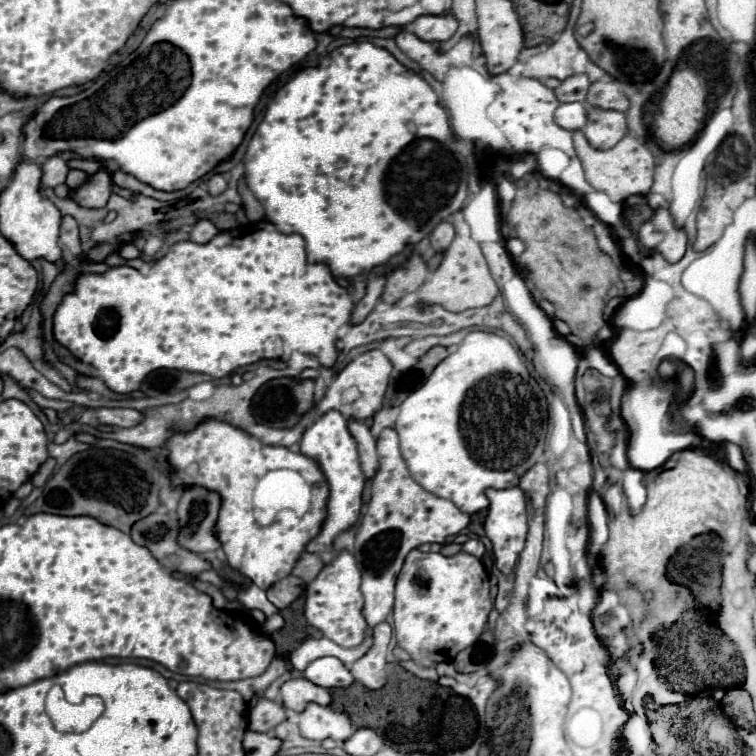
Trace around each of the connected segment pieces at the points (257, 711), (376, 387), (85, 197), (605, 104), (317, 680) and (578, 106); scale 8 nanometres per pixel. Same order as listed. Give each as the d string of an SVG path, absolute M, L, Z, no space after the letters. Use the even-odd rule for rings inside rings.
M262 697L262 699L258 699L258 703L248 713L248 727L250 727L250 731L268 733L276 725L280 725L284 719L286 719L284 705Z
M372 349L372 351L366 351L366 353L358 355L354 361L350 361L350 363L336 375L336 379L334 379L332 385L328 387L324 399L318 403L318 415L326 413L326 411L330 411L330 409L340 411L346 419L350 419L350 417L352 417L352 419L366 419L366 417L374 415L374 413L382 407L390 373L392 373L392 363L390 363L390 359L388 359L380 349ZM354 385L358 385L360 397L358 397L356 401L344 405L344 403L340 401L340 395L342 395L344 389L354 387Z
M98 171L96 175L90 177L90 181L86 185L76 189L74 199L82 207L96 207L96 209L100 209L100 207L106 205L110 193L112 193L110 175L106 171Z
M594 81L590 85L588 97L586 97L588 105L596 105L600 109L616 109L616 111L628 111L628 97L620 91L616 81Z
M322 657L322 659L312 661L306 667L306 671L302 673L302 677L312 681L314 685L320 685L326 689L348 687L354 681L352 673L336 657Z
M562 103L554 113L556 125L568 131L580 131L586 125L586 107L584 103Z

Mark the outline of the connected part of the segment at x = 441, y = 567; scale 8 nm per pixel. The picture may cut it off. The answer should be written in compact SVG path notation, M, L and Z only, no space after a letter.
M414 549L396 581L394 631L398 645L422 667L452 659L458 651L478 641L492 609L488 573L480 559L468 553L444 557Z

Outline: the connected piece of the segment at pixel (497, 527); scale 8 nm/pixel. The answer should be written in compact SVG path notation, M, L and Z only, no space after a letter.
M508 487L508 489L486 489L486 497L490 501L488 515L484 521L486 537L492 541L492 555L494 565L500 573L510 575L522 549L526 543L528 533L528 515L526 515L526 497L520 487Z

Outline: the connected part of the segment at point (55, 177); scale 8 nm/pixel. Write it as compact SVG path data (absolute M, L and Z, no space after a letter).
M50 157L44 165L42 165L42 185L44 187L56 187L60 183L66 181L66 175L70 171L70 167L66 165L66 161L62 157Z

